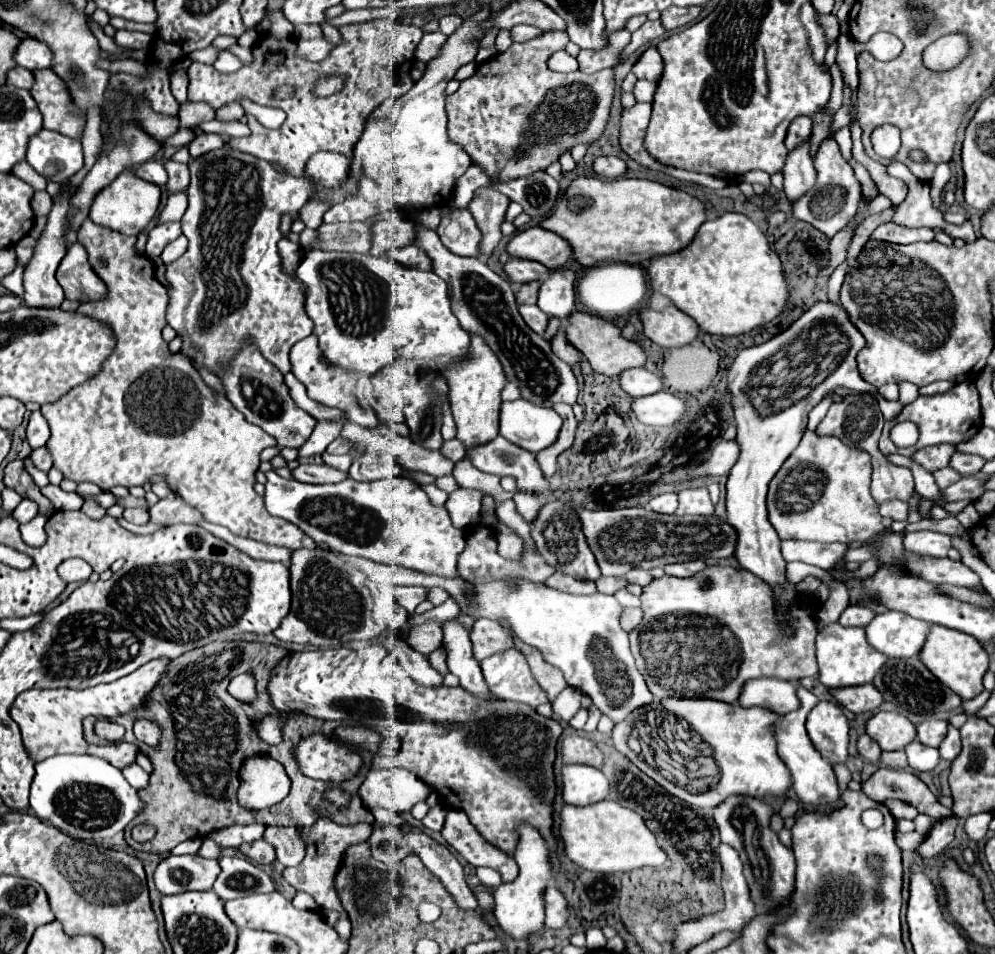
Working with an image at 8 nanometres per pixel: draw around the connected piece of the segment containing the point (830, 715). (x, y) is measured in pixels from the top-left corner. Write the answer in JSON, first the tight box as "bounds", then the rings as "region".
{"bounds":[806,702,849,764],"region":[[[817,702],[809,712],[806,730],[811,742],[821,752],[823,758],[829,758],[831,764],[845,764],[847,744],[849,744],[849,724],[843,710],[837,703]]]}

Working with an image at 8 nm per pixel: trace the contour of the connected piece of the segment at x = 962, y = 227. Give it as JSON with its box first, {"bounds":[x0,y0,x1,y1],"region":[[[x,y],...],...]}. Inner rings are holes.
{"bounds":[945,220,977,242],"region":[[[967,220],[967,222],[963,222],[963,224],[959,224],[959,226],[955,226],[955,224],[951,224],[951,226],[945,226],[945,232],[949,234],[949,236],[953,236],[953,238],[963,238],[965,242],[973,242],[977,236],[975,236],[975,232],[973,232],[973,224]]]}

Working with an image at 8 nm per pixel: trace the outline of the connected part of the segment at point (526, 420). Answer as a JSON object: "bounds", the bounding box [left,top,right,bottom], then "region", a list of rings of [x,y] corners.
{"bounds":[499,400,563,454],"region":[[[515,400],[501,406],[501,430],[499,434],[509,442],[525,448],[533,454],[549,448],[561,430],[563,418],[547,406],[535,406],[535,402]]]}

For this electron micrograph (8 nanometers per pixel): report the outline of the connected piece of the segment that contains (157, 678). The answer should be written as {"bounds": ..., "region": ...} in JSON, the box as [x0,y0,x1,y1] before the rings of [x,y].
{"bounds":[9,658,171,770],"region":[[[171,658],[151,660],[121,680],[99,684],[83,691],[57,688],[57,690],[25,690],[23,694],[19,694],[15,698],[9,714],[21,728],[25,750],[31,748],[29,758],[33,762],[41,762],[41,760],[57,756],[57,754],[95,754],[119,770],[123,770],[125,766],[131,766],[139,754],[137,746],[133,746],[133,744],[91,746],[83,738],[81,720],[86,716],[115,718],[115,716],[137,710],[145,702],[147,694],[151,694],[151,690],[161,682],[161,678],[165,678],[169,662],[171,662]]]}

